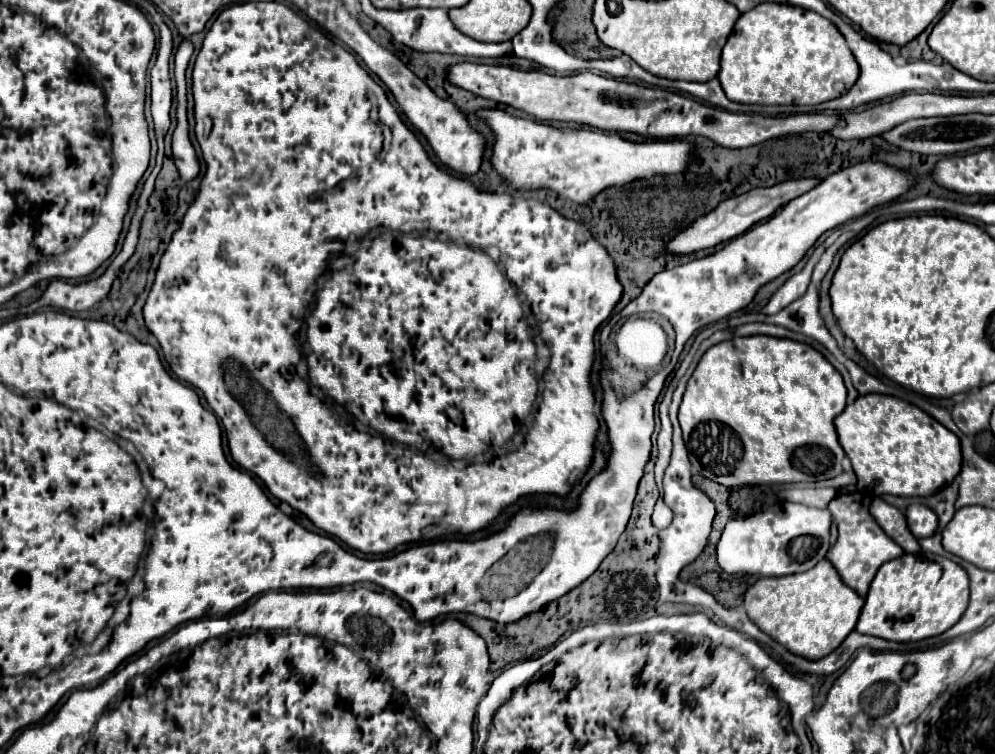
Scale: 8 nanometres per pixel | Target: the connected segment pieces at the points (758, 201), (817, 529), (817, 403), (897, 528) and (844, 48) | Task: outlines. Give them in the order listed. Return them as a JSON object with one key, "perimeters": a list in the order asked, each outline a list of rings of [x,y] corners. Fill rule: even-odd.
{"perimeters":[[[[796,178],[796,180],[780,182],[780,184],[770,186],[770,188],[754,188],[750,192],[746,192],[746,194],[732,196],[732,198],[720,202],[712,212],[696,218],[688,228],[682,230],[682,234],[672,238],[668,242],[668,246],[666,246],[666,252],[682,256],[682,254],[694,254],[696,250],[706,250],[706,248],[714,248],[718,244],[730,242],[730,240],[738,238],[740,234],[744,234],[746,230],[750,230],[754,224],[770,218],[778,208],[786,206],[796,196],[812,190],[820,182],[822,182],[822,178]]],[[[778,502],[768,510],[730,520],[716,546],[718,564],[724,572],[756,574],[756,576],[786,576],[806,572],[816,566],[830,548],[832,518],[826,508],[812,508],[804,504]]],[[[744,336],[724,340],[706,350],[698,362],[680,404],[678,420],[692,462],[692,472],[722,486],[818,482],[842,472],[844,450],[838,442],[834,418],[846,406],[846,386],[840,372],[812,346],[786,338]],[[760,454],[760,456],[720,456]]],[[[876,498],[876,500],[872,502],[870,512],[872,512],[872,516],[876,518],[876,522],[882,526],[882,530],[884,530],[904,552],[910,552],[910,554],[920,552],[918,540],[916,540],[916,538],[912,536],[912,532],[908,530],[906,518],[904,518],[904,514],[902,514],[898,508],[894,508],[894,506],[886,504],[884,500]]],[[[762,2],[738,18],[722,48],[718,80],[734,102],[814,106],[846,94],[858,72],[844,36],[824,16],[792,4]]]]}

